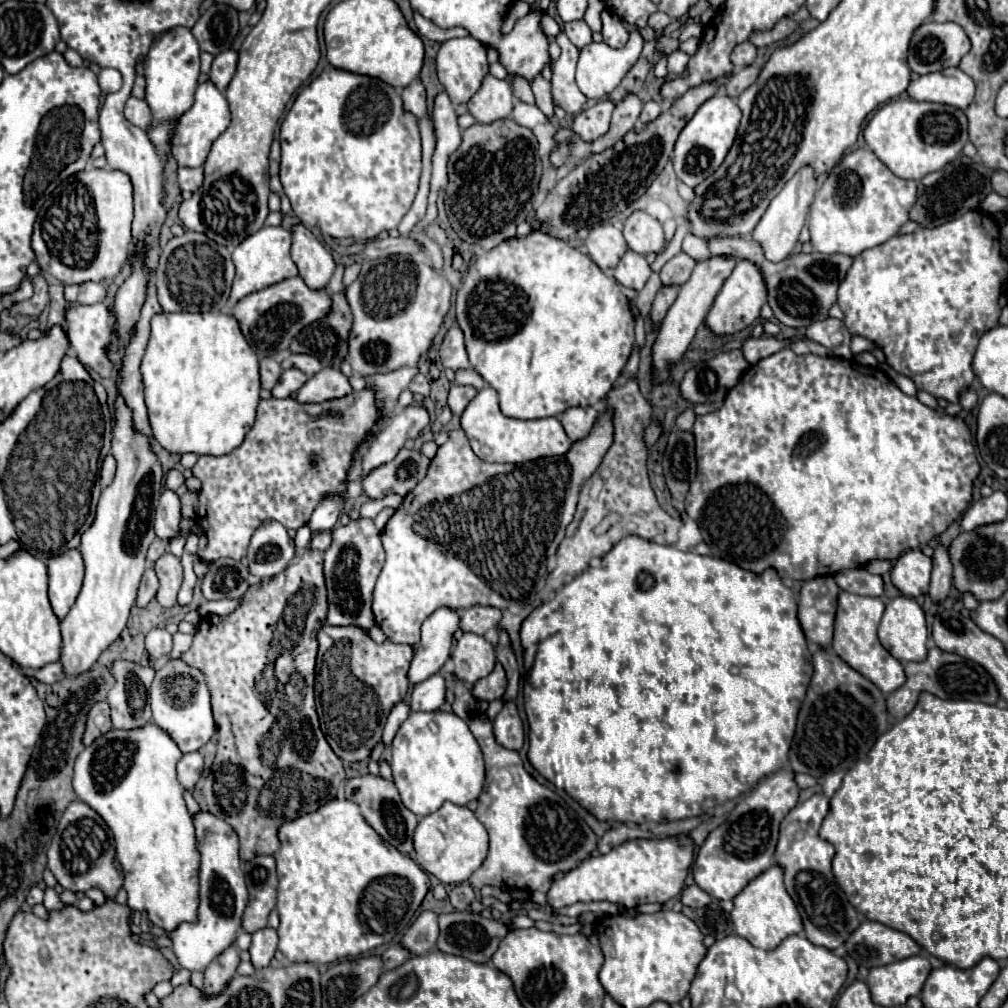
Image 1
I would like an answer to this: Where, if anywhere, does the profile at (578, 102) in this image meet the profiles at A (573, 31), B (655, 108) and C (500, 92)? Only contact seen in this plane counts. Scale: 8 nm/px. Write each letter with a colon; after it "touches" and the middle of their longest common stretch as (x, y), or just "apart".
A: touches (570, 40)
B: apart
C: apart

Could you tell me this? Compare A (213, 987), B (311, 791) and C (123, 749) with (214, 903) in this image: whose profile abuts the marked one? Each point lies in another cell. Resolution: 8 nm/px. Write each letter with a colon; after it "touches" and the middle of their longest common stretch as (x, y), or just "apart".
A: touches (219, 954)
B: touches (227, 824)
C: touches (198, 877)

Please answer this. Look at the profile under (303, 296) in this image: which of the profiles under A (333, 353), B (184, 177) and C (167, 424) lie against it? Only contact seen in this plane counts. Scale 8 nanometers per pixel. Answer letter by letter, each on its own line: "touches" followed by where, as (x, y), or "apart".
A: touches (312, 322)
B: apart
C: touches (243, 335)

